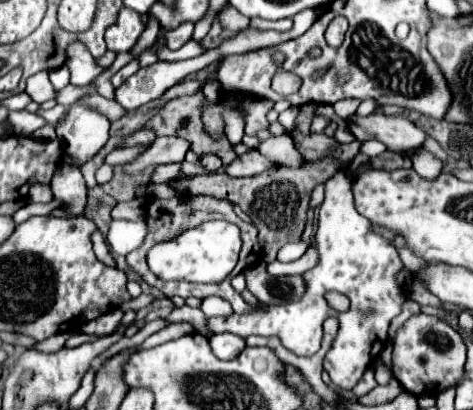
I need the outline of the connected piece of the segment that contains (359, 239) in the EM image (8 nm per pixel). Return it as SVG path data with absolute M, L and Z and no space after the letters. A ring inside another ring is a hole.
M336 173L332 179L326 181L326 199L320 205L320 213L318 213L318 229L314 235L314 247L318 251L318 265L312 267L310 271L306 271L302 275L304 283L306 283L306 291L298 301L290 301L290 303L282 303L282 305L258 305L252 313L246 315L230 315L230 317L210 317L208 325L212 329L212 333L234 333L238 337L248 337L248 335L260 335L260 337L278 337L282 341L282 345L296 353L296 355L314 355L320 349L322 343L322 323L328 317L338 317L340 321L340 329L338 329L338 337L332 345L332 349L328 351L326 359L324 359L324 369L328 371L332 383L346 391L352 389L364 375L364 371L376 361L376 357L382 353L384 343L388 339L388 325L392 321L392 317L396 317L402 311L402 303L408 299L404 289L398 285L398 273L404 269L398 257L396 247L374 229L374 225L362 217L356 207L354 207L354 193L350 187L350 179L346 173ZM328 291L338 291L342 295L346 295L350 299L350 309L346 313L336 313L328 301L324 299L324 293Z

